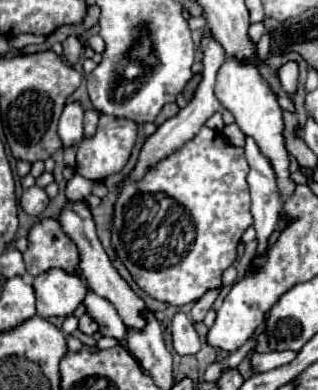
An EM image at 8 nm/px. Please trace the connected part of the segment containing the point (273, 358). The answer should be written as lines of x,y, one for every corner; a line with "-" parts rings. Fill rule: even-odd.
272,351
272,353
252,353
250,357
250,363
252,363
252,369
254,373
266,373
266,371
272,371
272,369
278,369
286,363
290,363
292,359
296,357
294,351

